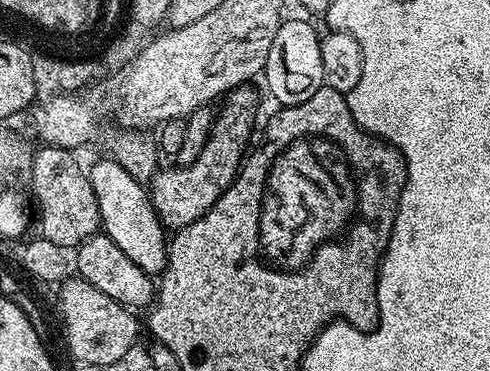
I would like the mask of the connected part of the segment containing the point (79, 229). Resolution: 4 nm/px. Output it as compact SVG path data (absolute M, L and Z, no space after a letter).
M47 145L32 154L31 195L38 202L41 237L61 249L76 247L84 238L93 235L100 226L100 211L92 183L84 168L69 149Z

